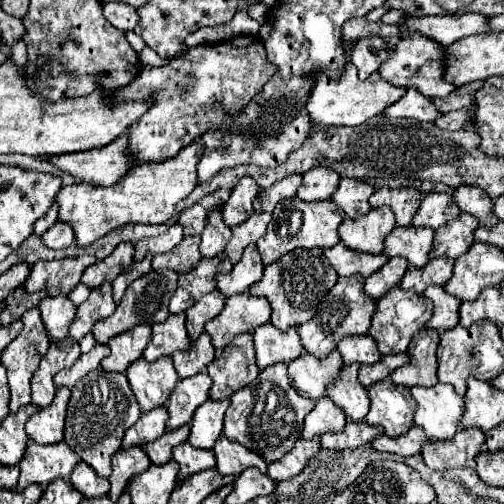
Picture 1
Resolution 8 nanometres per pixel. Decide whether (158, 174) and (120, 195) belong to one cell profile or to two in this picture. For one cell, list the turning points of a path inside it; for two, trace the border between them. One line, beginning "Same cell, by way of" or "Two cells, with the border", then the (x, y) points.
Same cell, by way of (151, 188), (120, 196)

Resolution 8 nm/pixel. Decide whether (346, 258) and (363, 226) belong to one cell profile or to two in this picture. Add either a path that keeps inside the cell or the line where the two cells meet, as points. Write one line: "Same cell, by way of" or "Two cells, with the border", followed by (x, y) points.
Two cells, with the border (341, 242), (344, 243), (346, 247), (354, 249), (354, 251), (371, 253), (374, 255), (383, 252)

